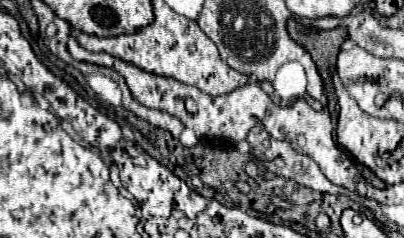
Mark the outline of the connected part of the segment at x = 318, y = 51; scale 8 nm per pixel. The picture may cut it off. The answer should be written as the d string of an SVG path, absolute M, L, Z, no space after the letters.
M293 18L287 22L287 32L289 36L299 42L313 58L313 62L317 64L317 70L323 78L323 86L325 86L325 96L329 100L329 112L333 114L333 118L337 116L335 112L335 104L337 98L333 94L333 84L331 84L331 72L335 68L337 62L337 54L339 48L343 44L343 40L347 38L347 30L343 26L333 28L333 30L313 30L313 28L305 28L301 24L297 24Z

